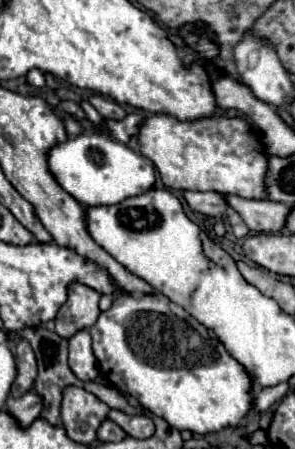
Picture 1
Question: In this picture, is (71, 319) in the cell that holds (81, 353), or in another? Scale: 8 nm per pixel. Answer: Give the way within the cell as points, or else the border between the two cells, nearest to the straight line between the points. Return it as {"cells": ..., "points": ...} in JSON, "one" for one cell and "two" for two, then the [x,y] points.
{"cells":"two","points":[[68,339],[71,338],[71,336],[74,336],[77,332],[79,332],[79,330],[88,329]]}

